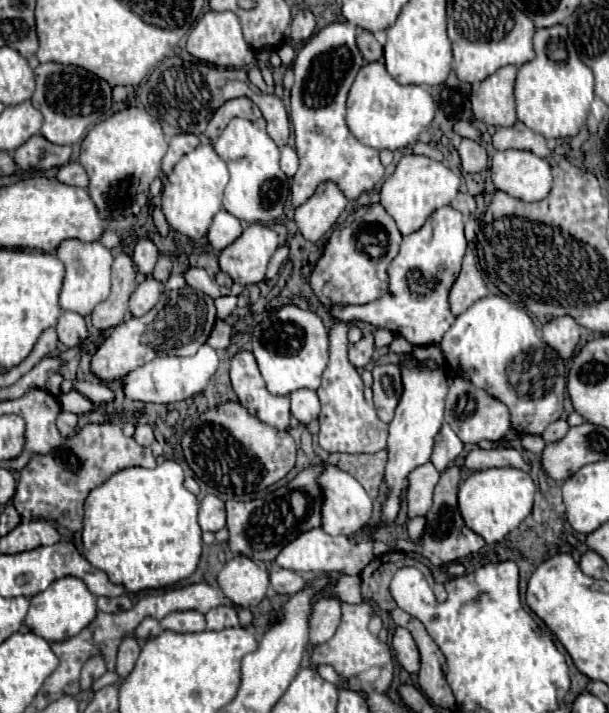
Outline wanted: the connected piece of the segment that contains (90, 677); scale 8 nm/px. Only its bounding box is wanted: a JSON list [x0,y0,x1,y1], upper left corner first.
[80,654,106,690]

